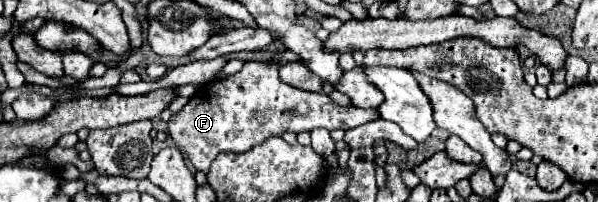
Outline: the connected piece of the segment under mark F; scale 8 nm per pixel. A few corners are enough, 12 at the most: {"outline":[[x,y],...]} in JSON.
{"outline":[[249,61],[211,81],[169,121],[207,173],[243,153],[317,127],[347,131],[377,109],[341,107]]}

